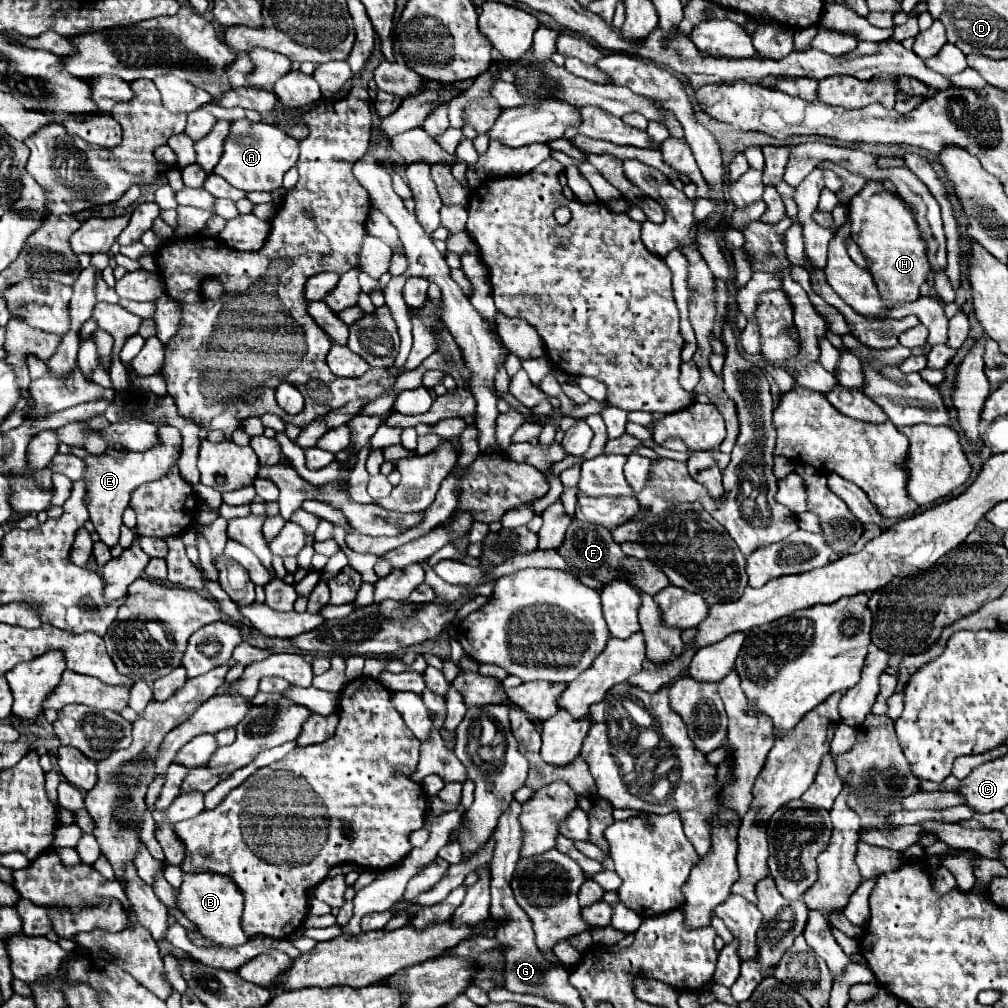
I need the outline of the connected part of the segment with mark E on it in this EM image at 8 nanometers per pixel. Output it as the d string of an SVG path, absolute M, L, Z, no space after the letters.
M161 424L159 432L157 432L157 444L145 452L127 452L125 458L121 458L121 460L115 460L111 456L83 458L87 464L87 474L85 474L85 480L89 482L87 492L91 496L89 514L91 514L91 522L97 530L101 542L105 542L109 548L119 542L121 516L131 500L131 492L135 488L139 488L141 484L165 478L169 474L171 466L177 464L179 450L181 450L181 432L175 430L175 426Z

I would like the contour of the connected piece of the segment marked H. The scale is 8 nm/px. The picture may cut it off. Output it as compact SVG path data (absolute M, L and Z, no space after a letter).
M869 180L850 200L848 217L851 222L850 238L863 250L869 260L869 272L879 286L879 292L887 302L911 302L919 298L919 288L931 272L927 258L927 242L921 236L915 214L907 208L907 202L887 190L881 182Z

